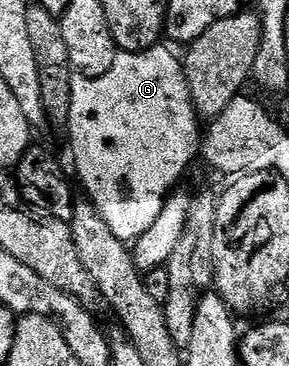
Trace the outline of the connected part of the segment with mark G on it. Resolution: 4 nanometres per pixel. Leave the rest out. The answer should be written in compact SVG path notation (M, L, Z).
M159 45L148 49L147 51L136 51L133 53L122 53L119 54L115 65L112 66L112 69L109 69L108 73L105 73L104 76L96 77L95 79L90 79L88 76L82 74L75 74L72 78L72 101L70 102L70 117L68 120L68 128L70 127L70 147L74 150L74 163L78 166L78 179L80 182L86 186L85 194L88 196L91 203L93 203L94 208L100 213L100 217L104 217L104 221L108 221L108 229L112 229L112 233L116 233L116 237L120 237L120 241L124 244L130 245L133 244L138 238L144 233L148 233L148 229L152 229L152 225L156 225L156 217L160 217L160 209L164 209L168 196L175 190L174 187L178 183L178 178L186 171L186 166L194 159L194 154L197 156L200 151L200 133L198 137L198 121L200 122L200 115L197 110L195 110L193 97L190 96L190 87L189 81L186 80L186 71L183 67L183 60L181 58L173 55L172 52L166 48L166 45Z

